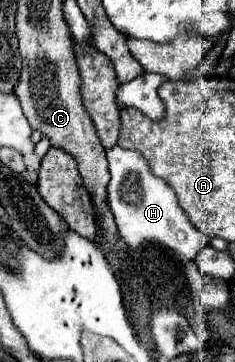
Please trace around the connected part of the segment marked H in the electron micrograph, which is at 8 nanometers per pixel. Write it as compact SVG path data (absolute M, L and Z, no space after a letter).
M116 145L106 151L106 157L110 163L108 201L124 243L130 249L138 249L144 243L158 243L176 251L182 261L192 261L208 239L188 221L188 215L180 209L172 189L150 173L148 163L136 151L124 151Z

